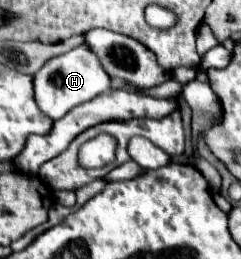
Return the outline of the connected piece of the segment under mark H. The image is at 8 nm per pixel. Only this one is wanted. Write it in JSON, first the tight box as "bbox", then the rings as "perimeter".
{"bbox":[34,44,111,120],"perimeter":[[[82,44],[62,56],[50,58],[40,72],[34,74],[34,92],[36,92],[36,104],[38,108],[50,116],[52,120],[62,118],[78,104],[84,104],[94,97],[107,92],[111,88],[111,78],[104,72],[100,60],[90,52],[88,44]]]}

